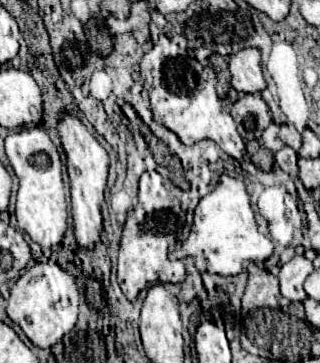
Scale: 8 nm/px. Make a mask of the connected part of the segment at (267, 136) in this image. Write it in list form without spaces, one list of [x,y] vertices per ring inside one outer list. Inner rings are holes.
[[[271,123],[271,125],[263,131],[259,143],[261,145],[265,145],[265,147],[267,147],[269,151],[273,151],[273,153],[275,153],[275,151],[279,151],[279,149],[285,145],[285,143],[277,137],[277,125],[275,125],[275,123]]]

